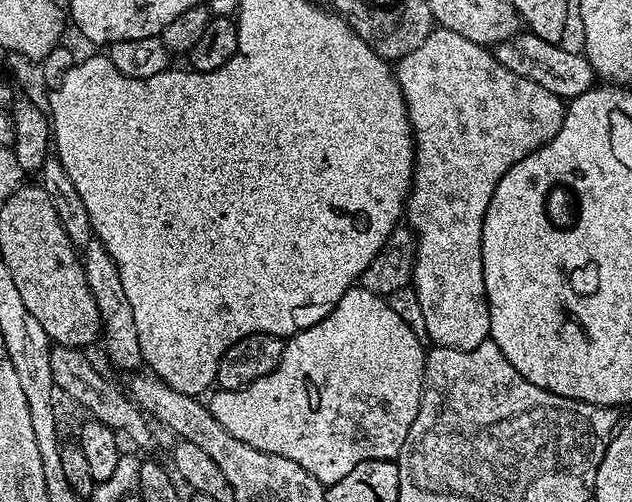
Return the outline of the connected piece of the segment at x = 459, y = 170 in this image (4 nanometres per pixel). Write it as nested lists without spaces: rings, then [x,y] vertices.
[[[433,27],[432,32],[418,46],[418,50],[410,50],[399,60],[394,68],[396,81],[400,83],[400,89],[404,95],[404,101],[408,107],[408,117],[412,123],[412,137],[416,139],[416,165],[412,175],[412,193],[408,195],[406,205],[406,224],[416,233],[416,265],[412,271],[411,287],[415,288],[418,294],[418,303],[422,306],[422,314],[426,317],[426,336],[432,339],[433,345],[441,348],[453,348],[454,350],[470,350],[478,346],[483,340],[489,339],[490,310],[486,298],[486,286],[482,274],[482,222],[486,218],[486,206],[490,206],[490,198],[494,198],[494,186],[514,166],[514,162],[522,162],[526,154],[538,150],[558,130],[564,121],[565,101],[555,96],[550,90],[544,90],[538,86],[538,82],[530,82],[530,78],[522,78],[514,74],[514,70],[506,70],[502,62],[498,62],[495,55],[485,45],[470,42],[470,38],[462,38],[462,34],[454,34],[449,28]]]

